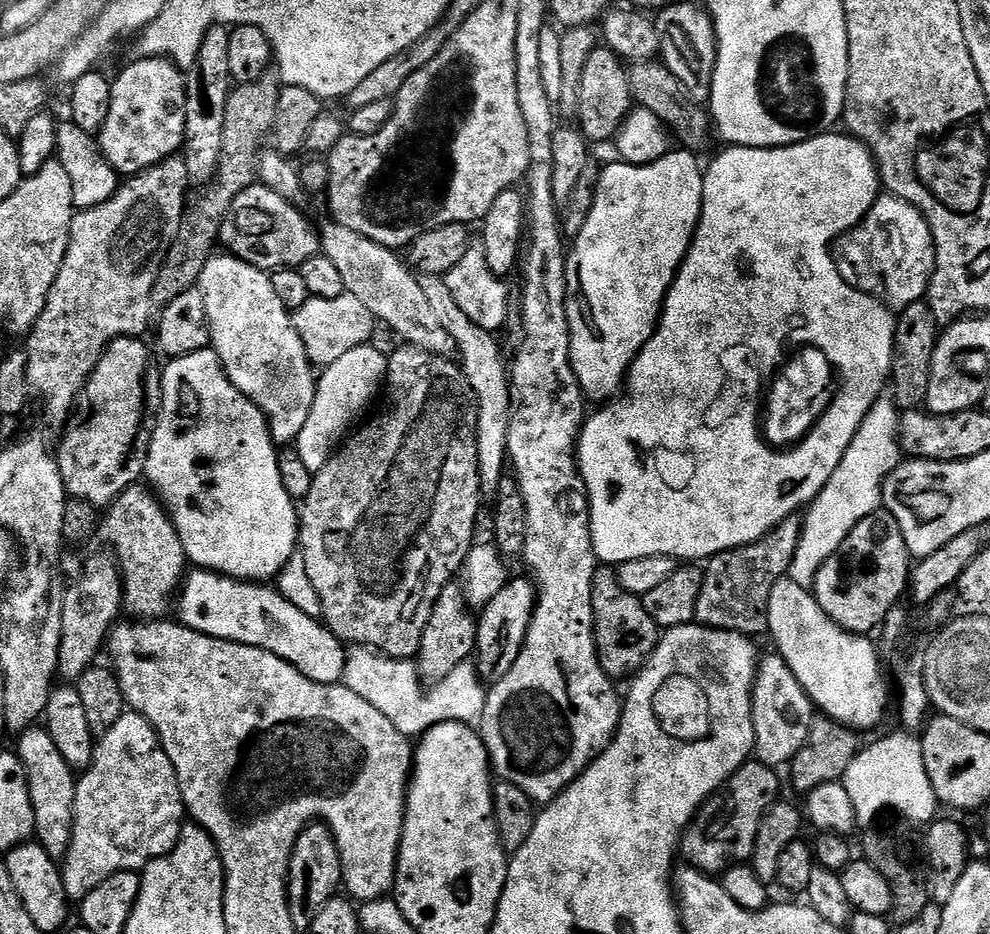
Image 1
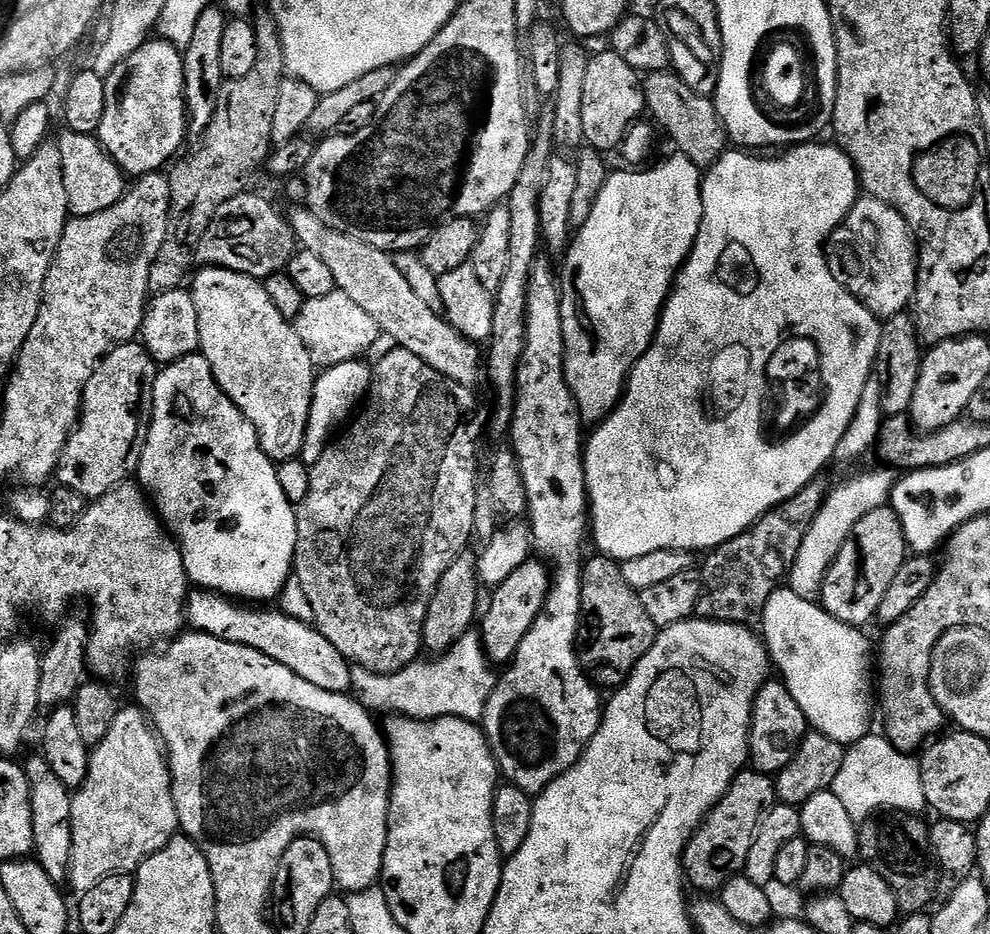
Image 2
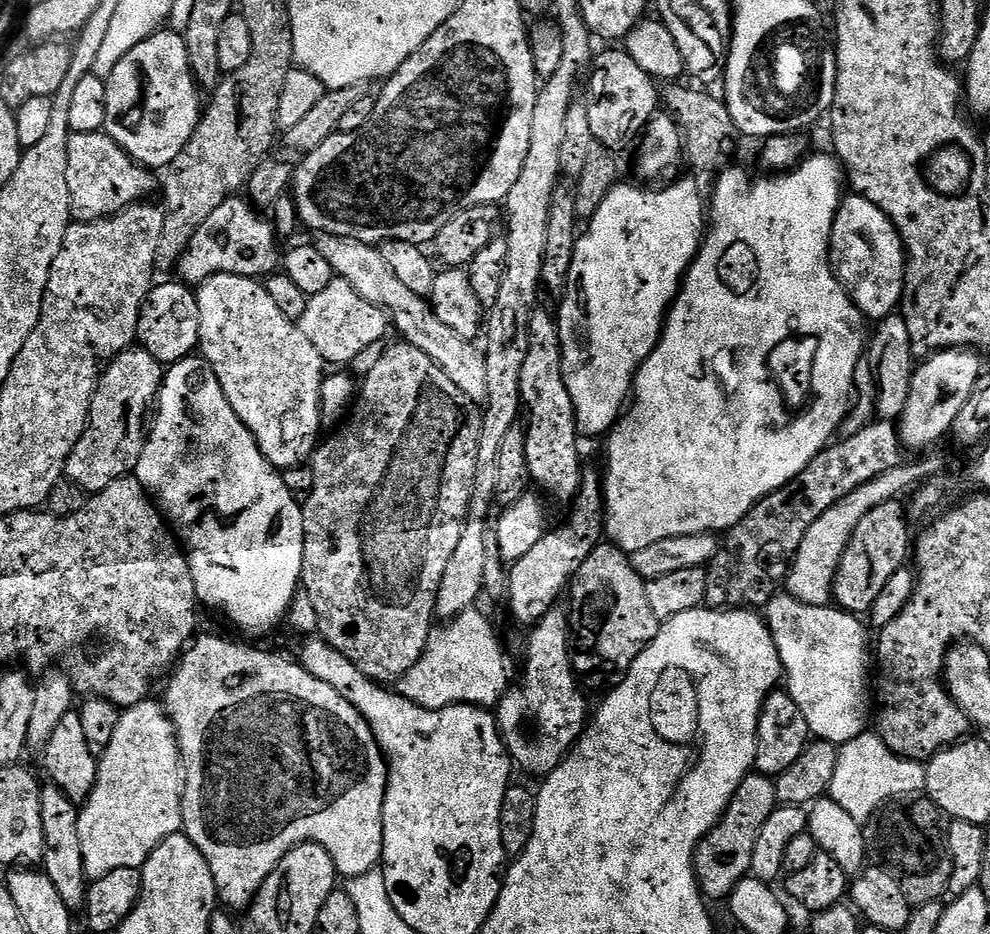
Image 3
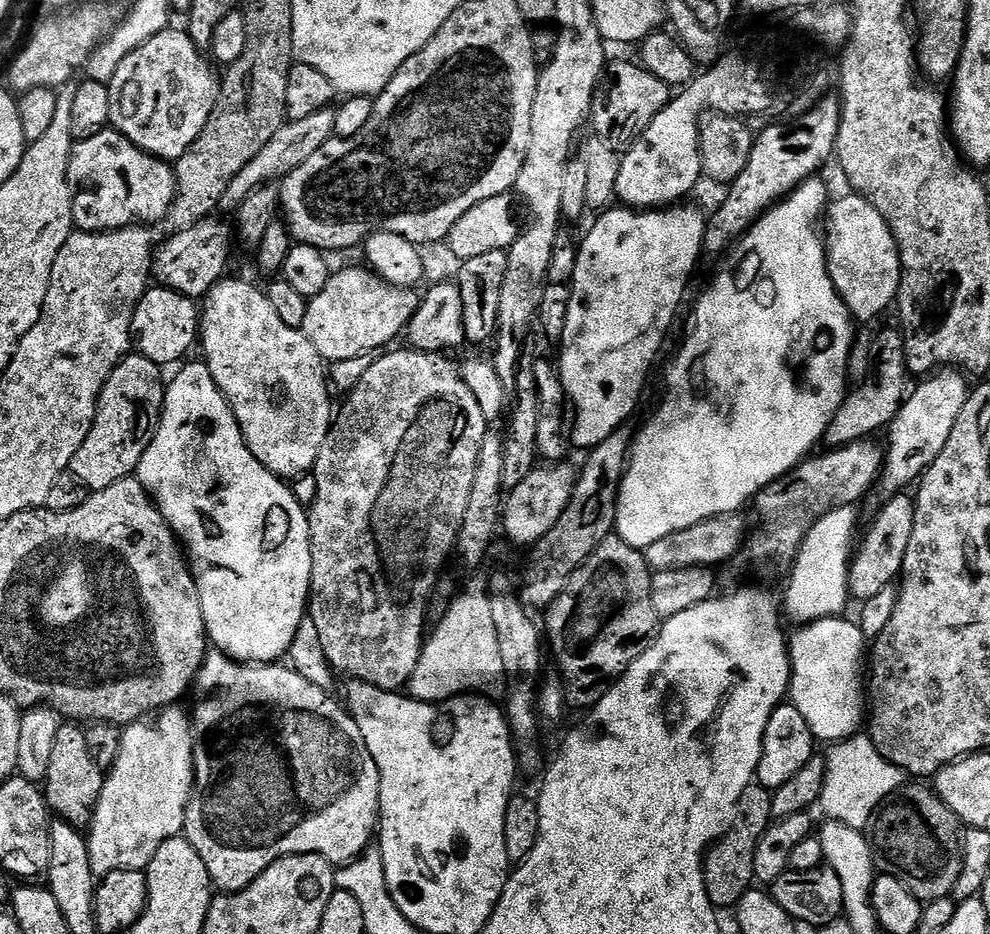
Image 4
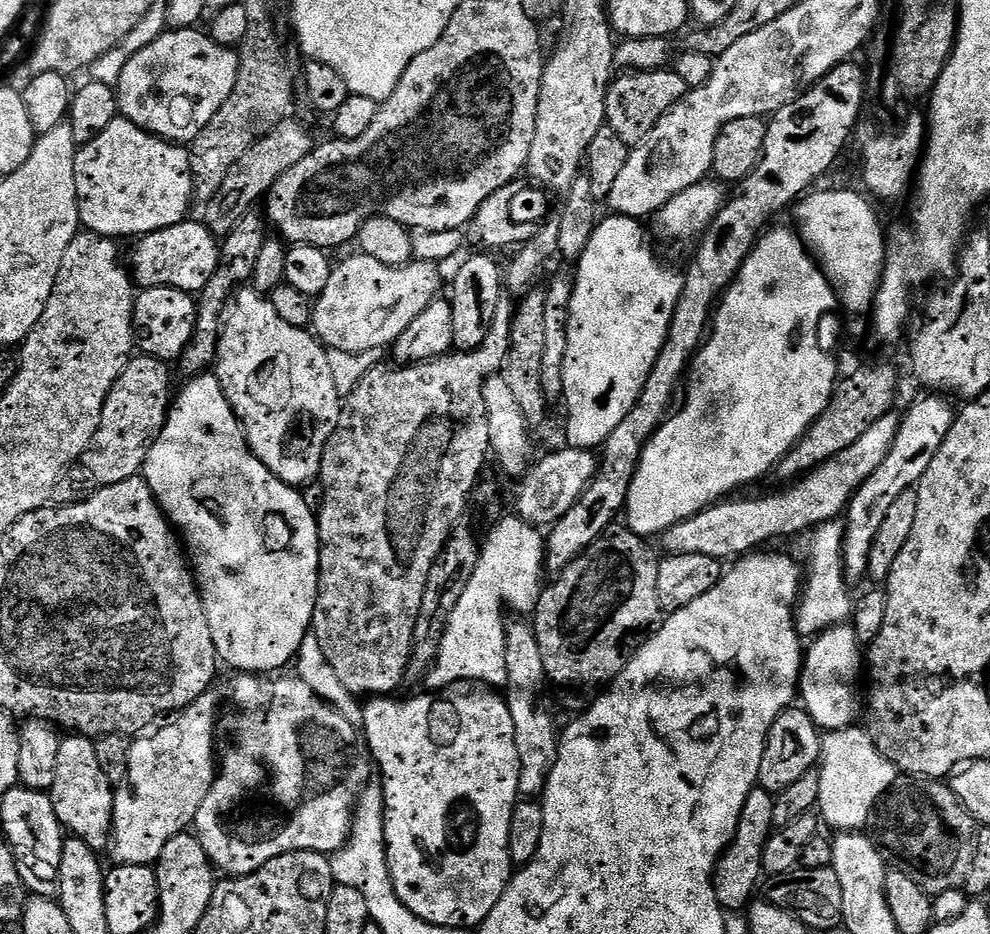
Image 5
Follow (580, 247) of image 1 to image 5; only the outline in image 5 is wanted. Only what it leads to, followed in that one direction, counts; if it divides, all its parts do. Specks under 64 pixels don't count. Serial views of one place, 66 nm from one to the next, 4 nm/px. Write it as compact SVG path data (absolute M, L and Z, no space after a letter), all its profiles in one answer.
M608 214L608 217L601 219L599 223L597 223L596 229L594 230L594 234L590 238L590 242L586 246L586 250L582 254L582 258L575 265L574 268L574 287L572 290L572 301L570 302L570 326L568 327L568 333L566 334L566 358L564 359L564 398L562 401L562 407L568 411L568 440L567 443L574 448L587 448L589 450L596 450L603 445L604 440L606 438L610 438L610 433L614 431L616 427L618 427L618 422L622 422L622 418L626 418L626 414L630 414L630 410L632 407L636 405L638 402L638 398L642 394L642 390L646 386L646 378L650 378L650 370L656 365L656 359L658 358L658 354L662 350L662 346L666 342L666 338L668 337L668 331L670 330L670 322L674 318L674 310L678 306L678 298L682 294L682 286L684 285L684 272L678 270L675 272L672 268L664 268L664 264L662 261L656 257L656 252L652 249L653 241L650 239L648 241L648 236L644 233L643 223L639 219L634 217L626 217L619 216L615 214Z

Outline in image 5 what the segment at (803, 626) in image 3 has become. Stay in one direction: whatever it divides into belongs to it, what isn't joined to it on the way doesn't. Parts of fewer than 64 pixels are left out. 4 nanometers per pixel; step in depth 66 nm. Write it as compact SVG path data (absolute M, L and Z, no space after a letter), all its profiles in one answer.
M850 626L827 628L807 645L798 689L802 707L817 728L837 732L853 727L856 720L856 683L862 680L862 645Z

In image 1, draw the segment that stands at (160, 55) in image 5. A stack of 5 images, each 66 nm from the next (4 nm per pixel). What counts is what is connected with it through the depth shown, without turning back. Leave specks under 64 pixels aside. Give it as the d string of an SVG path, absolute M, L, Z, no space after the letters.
M136 58L117 74L116 80L114 76L111 86L98 147L115 172L124 178L137 176L181 151L184 135L181 69L160 58Z

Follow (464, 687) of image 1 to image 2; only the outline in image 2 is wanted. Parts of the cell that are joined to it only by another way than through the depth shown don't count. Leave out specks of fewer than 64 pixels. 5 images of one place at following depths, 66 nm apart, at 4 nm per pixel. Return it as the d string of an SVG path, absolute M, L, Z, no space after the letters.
M475 631L468 632L462 638L458 638L458 642L449 652L437 655L433 660L436 660L433 664L413 662L407 664L402 670L391 674L369 672L367 668L359 666L353 667L351 669L351 691L355 693L365 708L376 714L388 712L387 714L410 716L414 720L437 720L443 716L457 716L473 722L483 721L484 711L488 705L490 694L496 689L498 676L497 673L492 673L493 665L484 652L484 644L480 641L479 635Z

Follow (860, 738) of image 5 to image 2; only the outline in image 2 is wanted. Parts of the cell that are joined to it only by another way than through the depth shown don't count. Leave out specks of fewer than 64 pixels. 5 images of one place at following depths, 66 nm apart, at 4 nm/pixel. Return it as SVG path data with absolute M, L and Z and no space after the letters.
M883 734L866 735L845 751L831 791L836 793L842 806L846 806L850 818L857 822L863 822L881 810L920 814L926 808L917 757L895 748Z

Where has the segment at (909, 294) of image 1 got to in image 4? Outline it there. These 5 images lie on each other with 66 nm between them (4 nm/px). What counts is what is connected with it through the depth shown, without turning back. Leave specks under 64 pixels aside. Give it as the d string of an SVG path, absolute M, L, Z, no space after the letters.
M847 194L841 200L833 199L826 209L822 220L822 235L824 247L828 254L828 273L843 298L848 311L852 313L853 321L876 320L887 308L891 309L900 292L900 248L896 244L890 226L874 210L874 206L863 196Z

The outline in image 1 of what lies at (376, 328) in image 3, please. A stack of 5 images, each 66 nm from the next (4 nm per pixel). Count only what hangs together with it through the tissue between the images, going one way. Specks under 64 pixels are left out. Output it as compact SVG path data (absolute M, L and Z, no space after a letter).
M345 294L329 300L309 298L292 316L292 327L304 343L304 353L308 355L309 361L316 366L327 366L346 354L346 350L369 343L373 339L372 331L378 328L378 324L365 306Z

